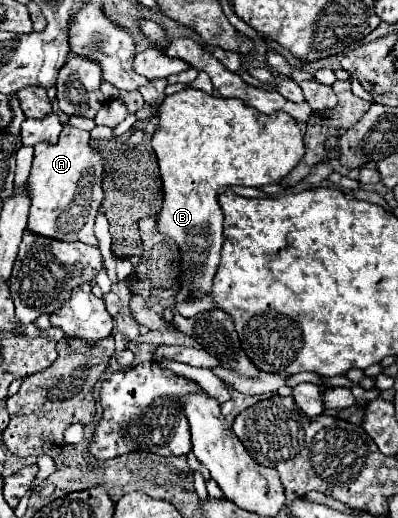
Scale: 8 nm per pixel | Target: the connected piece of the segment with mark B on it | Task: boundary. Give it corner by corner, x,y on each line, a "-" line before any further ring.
186,87
170,97
158,107
160,125
152,139
152,149
156,151
164,201
156,215
156,229
160,235
172,237
180,249
180,291
178,301
188,301
188,297
206,297
212,291
212,279
220,263
222,249
222,209
218,205
218,189
232,185
262,187
282,181
304,157
304,141
298,123
286,115
262,115
252,111
240,99
222,99
204,93
202,89

